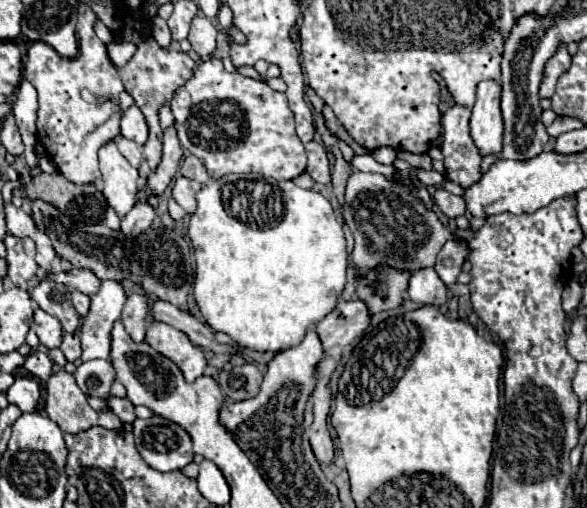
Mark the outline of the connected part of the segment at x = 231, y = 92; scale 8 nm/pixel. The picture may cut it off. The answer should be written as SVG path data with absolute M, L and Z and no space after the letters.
M209 58L195 68L193 78L175 92L171 110L183 150L195 154L213 180L229 172L255 172L283 182L307 168L305 148L297 138L285 94L271 90L263 80L227 72L219 58Z

